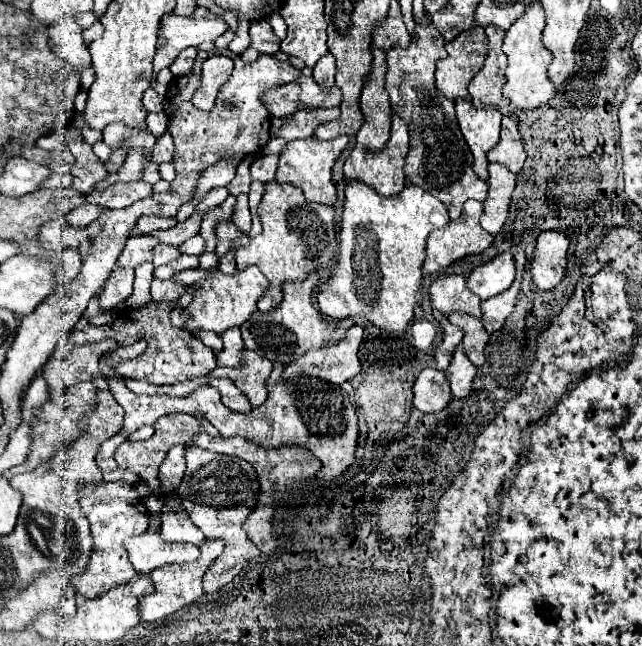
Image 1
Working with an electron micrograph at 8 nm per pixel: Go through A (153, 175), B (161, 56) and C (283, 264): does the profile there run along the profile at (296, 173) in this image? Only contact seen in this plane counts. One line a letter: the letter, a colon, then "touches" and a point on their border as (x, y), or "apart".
A: apart
B: apart
C: touches (303, 194)

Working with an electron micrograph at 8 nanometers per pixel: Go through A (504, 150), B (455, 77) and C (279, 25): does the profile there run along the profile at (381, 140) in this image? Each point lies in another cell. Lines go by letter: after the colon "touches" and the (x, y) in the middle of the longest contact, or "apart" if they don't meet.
A: apart
B: apart
C: apart

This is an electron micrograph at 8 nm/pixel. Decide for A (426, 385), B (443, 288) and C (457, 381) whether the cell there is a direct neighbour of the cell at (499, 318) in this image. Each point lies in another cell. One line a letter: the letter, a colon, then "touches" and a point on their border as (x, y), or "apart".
A: apart
B: touches (481, 308)
C: apart

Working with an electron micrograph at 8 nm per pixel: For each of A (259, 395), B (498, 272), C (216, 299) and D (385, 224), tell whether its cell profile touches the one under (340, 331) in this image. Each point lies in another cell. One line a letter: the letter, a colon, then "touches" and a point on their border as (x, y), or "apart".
A: touches (259, 354)
B: apart
C: touches (248, 319)
D: touches (326, 315)

